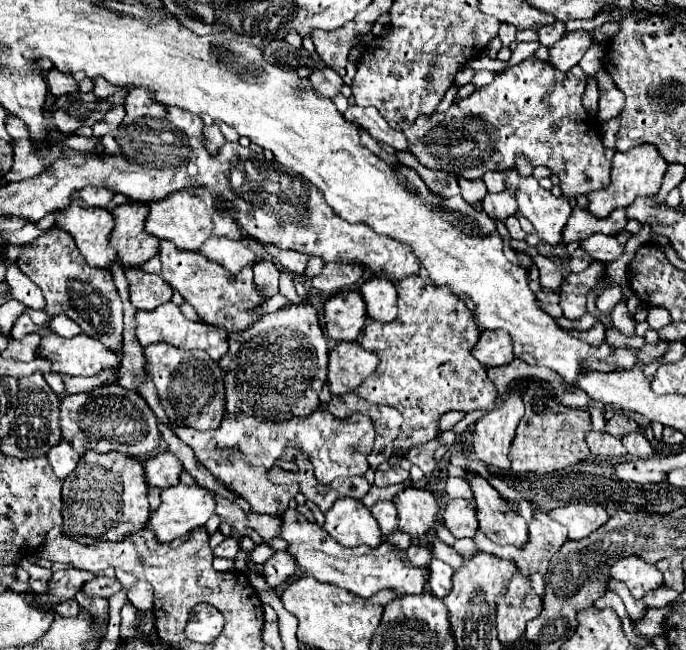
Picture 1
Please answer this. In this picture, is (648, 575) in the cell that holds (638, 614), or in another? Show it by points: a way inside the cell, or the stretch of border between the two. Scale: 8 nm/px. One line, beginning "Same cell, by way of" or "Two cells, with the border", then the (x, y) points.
Two cells, with the border (610, 578), (613, 578), (616, 582), (624, 583), (624, 586), (628, 587), (628, 590), (631, 592), (631, 595), (635, 599), (643, 598)

